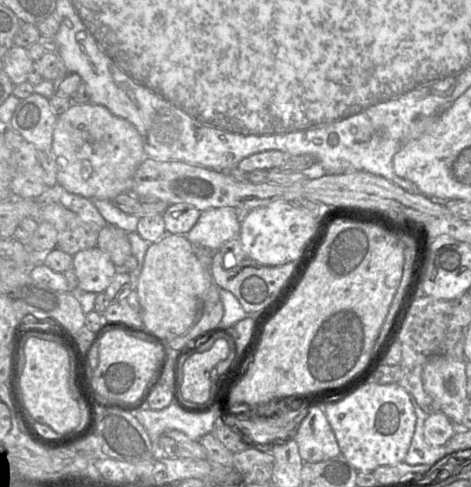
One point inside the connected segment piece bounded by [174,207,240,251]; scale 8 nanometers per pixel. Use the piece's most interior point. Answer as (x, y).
(214, 227)

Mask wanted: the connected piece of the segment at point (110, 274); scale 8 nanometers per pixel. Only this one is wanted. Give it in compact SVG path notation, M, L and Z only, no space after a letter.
M98 247L73 255L73 269L78 278L78 291L101 293L112 282L118 268L108 254Z

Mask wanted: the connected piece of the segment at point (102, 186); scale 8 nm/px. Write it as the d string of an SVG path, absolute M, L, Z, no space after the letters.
M72 103L67 111L58 115L52 151L57 163L58 185L68 193L102 200L131 192L135 172L146 157L136 128L107 108L93 103Z

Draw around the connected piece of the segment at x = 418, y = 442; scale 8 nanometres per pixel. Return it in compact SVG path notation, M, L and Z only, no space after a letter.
M414 398L410 399L416 416L416 423L414 434L404 458L404 462L410 465L433 465L447 455L446 447L444 445L432 446L425 440L423 426L428 415L421 409Z

